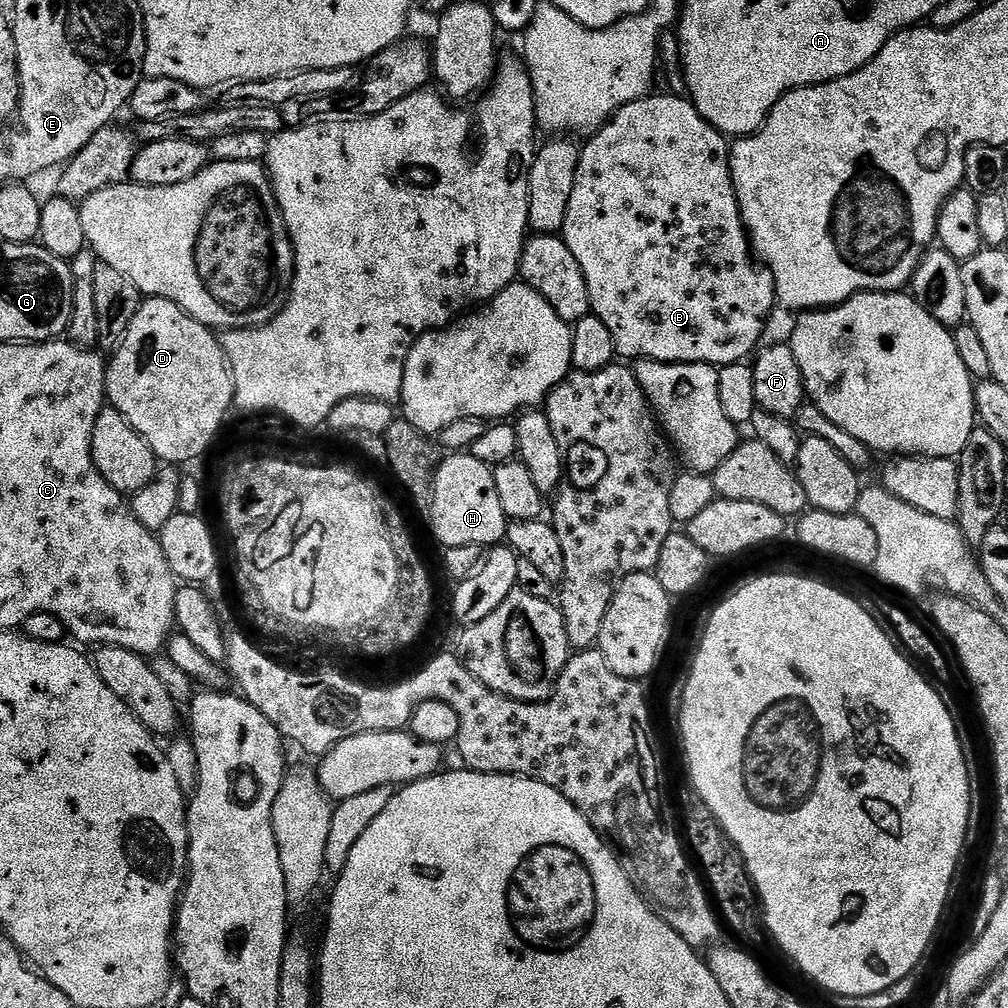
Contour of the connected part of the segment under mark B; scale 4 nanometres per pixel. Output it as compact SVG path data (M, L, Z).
M649 94L642 100L635 100L619 108L618 111L610 117L608 123L603 124L599 132L595 133L595 135L589 139L592 141L590 141L588 145L585 143L583 147L581 147L578 170L574 178L574 190L570 190L570 206L566 210L566 222L564 223L562 238L566 242L570 254L574 254L574 258L578 258L578 266L582 266L582 274L586 278L586 290L590 290L590 302L592 303L591 315L598 317L606 326L606 330L610 330L610 338L614 338L617 357L624 358L622 356L632 356L631 358L655 360L662 364L711 364L713 366L739 364L747 361L749 357L761 347L764 338L764 327L768 321L768 316L771 314L772 309L777 307L778 304L776 298L776 283L772 277L772 272L766 266L758 267L757 261L754 259L754 253L748 243L748 232L744 229L744 219L740 213L738 198L734 190L734 182L732 181L732 171L730 170L730 144L724 133L718 131L714 126L710 126L710 122L706 122L706 118L702 118L702 114L698 114L698 110L692 105L691 99L685 98L683 95L681 95L682 97L656 95L657 94Z

